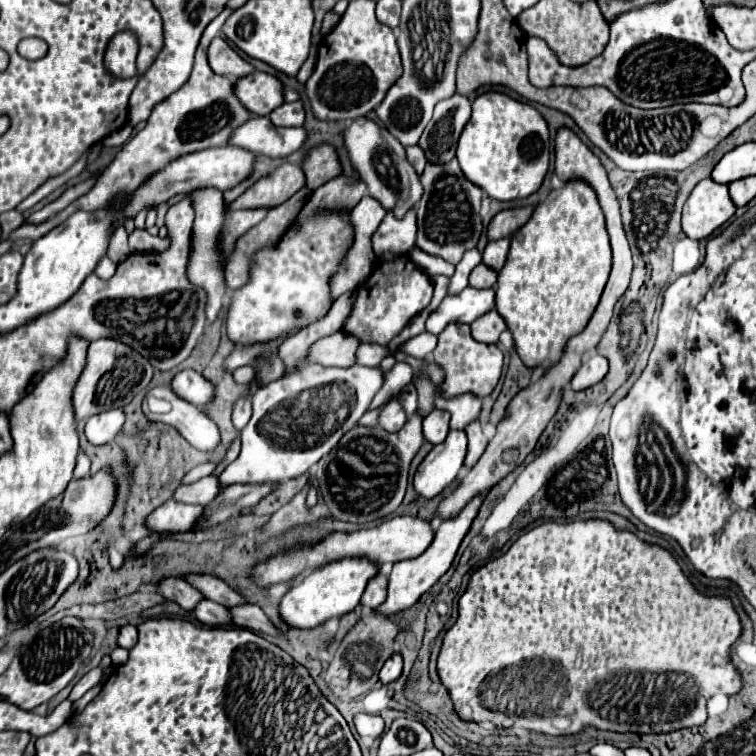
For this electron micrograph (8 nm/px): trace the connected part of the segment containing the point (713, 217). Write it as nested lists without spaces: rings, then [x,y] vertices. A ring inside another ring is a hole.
[[[711,178],[701,180],[683,208],[683,232],[693,240],[709,238],[719,226],[723,226],[733,214],[735,204],[725,184],[717,184]]]

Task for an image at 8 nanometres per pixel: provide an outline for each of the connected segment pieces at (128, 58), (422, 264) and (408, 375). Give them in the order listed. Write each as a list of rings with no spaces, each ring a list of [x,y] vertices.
[[[123,31],[115,34],[105,52],[105,68],[113,76],[133,77],[136,74],[138,51],[139,43],[134,33]]]
[[[413,248],[411,258],[413,258],[413,262],[415,262],[421,270],[425,270],[429,276],[437,276],[437,274],[453,276],[453,272],[455,272],[455,266],[453,266],[453,264],[449,264],[449,262],[445,262],[443,258],[437,258],[437,256],[429,256],[429,254],[421,252],[419,248]]]
[[[395,362],[395,366],[391,370],[387,370],[387,372],[383,370],[383,386],[381,386],[381,392],[377,392],[377,396],[371,400],[369,410],[375,410],[381,404],[387,404],[411,380],[413,380],[413,368],[407,362]]]

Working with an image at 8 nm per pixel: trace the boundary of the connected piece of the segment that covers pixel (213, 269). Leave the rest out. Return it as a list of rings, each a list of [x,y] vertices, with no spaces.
[[[203,188],[189,194],[195,206],[195,222],[193,222],[193,256],[189,256],[189,280],[199,288],[205,288],[207,302],[205,302],[205,316],[207,322],[213,324],[221,312],[221,298],[225,294],[225,280],[223,280],[223,264],[221,256],[217,256],[217,236],[221,236],[221,224],[225,222],[225,206],[223,206],[223,192],[215,188]]]

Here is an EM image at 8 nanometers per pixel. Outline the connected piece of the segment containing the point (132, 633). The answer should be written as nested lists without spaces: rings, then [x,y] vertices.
[[[131,624],[123,626],[121,632],[119,632],[119,638],[117,638],[117,644],[119,644],[121,648],[127,648],[127,650],[133,648],[133,646],[137,644],[137,628],[131,626]]]

